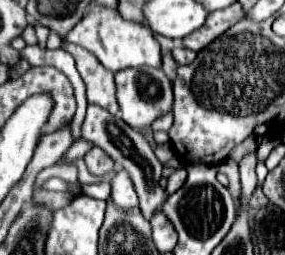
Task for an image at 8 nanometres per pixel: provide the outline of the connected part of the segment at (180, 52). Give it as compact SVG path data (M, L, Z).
M175 46L173 48L173 58L177 60L177 64L189 64L189 62L193 62L195 60L195 52L193 50L189 50L189 48L185 48L185 46Z

